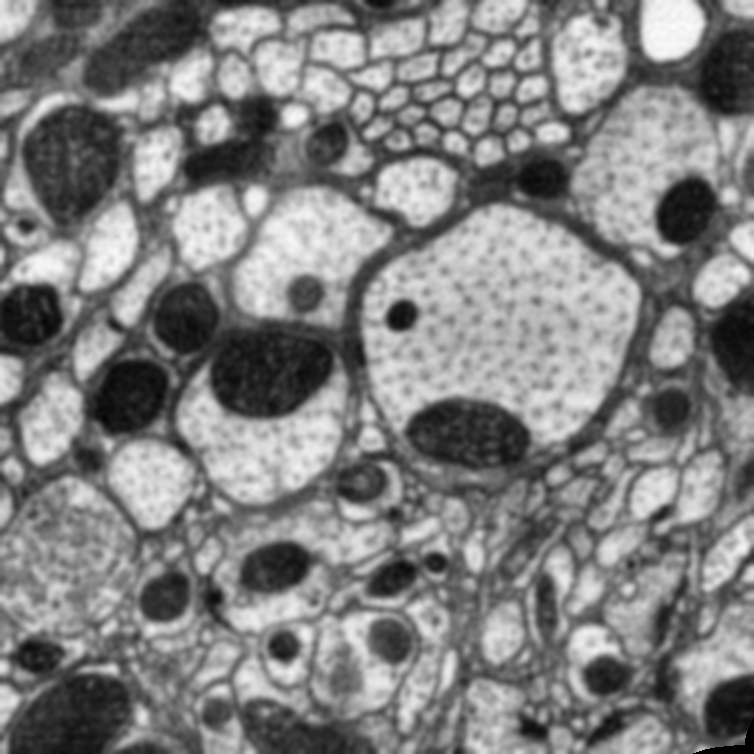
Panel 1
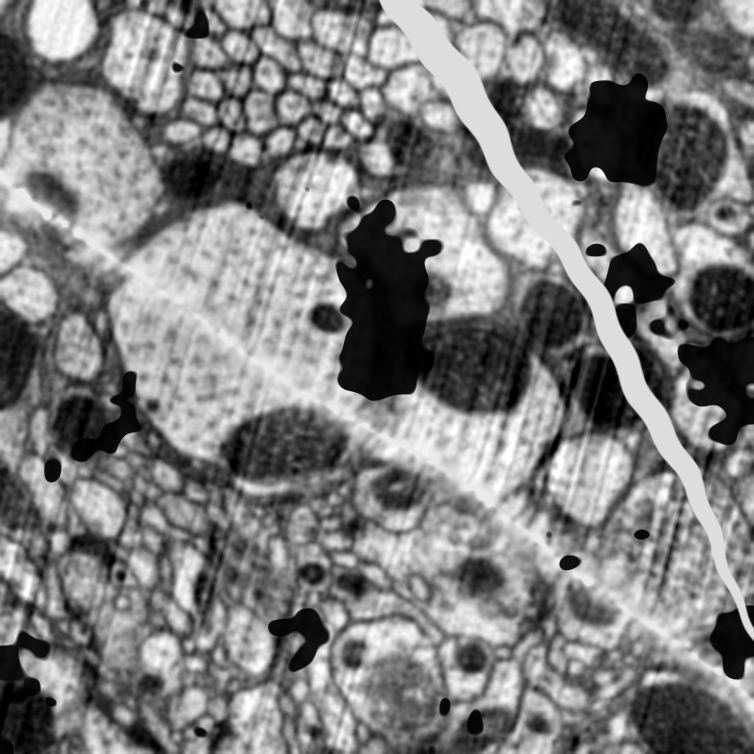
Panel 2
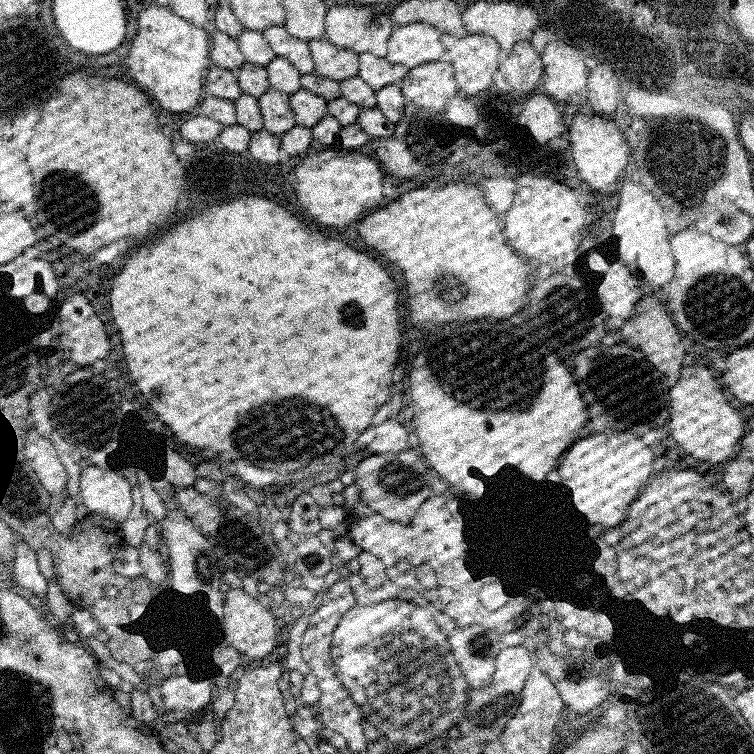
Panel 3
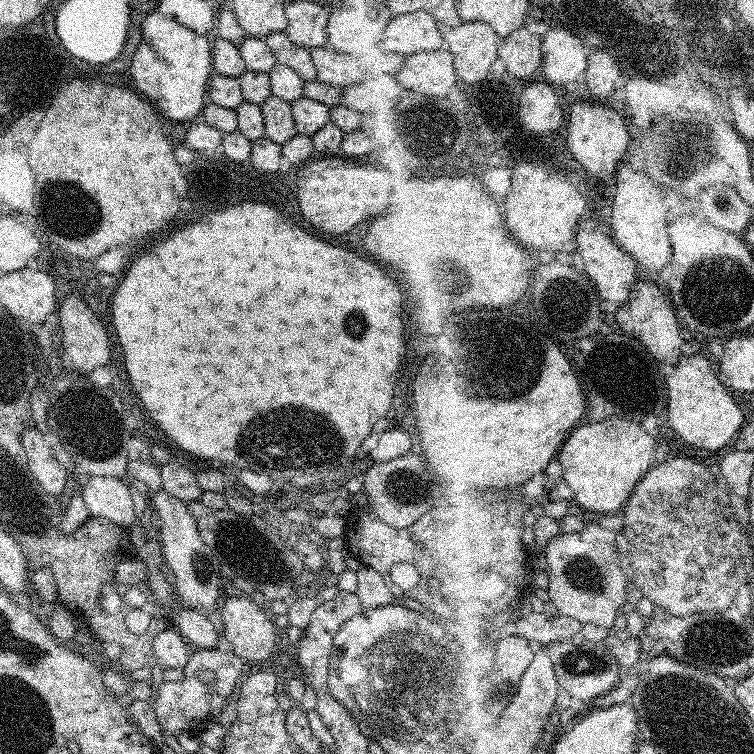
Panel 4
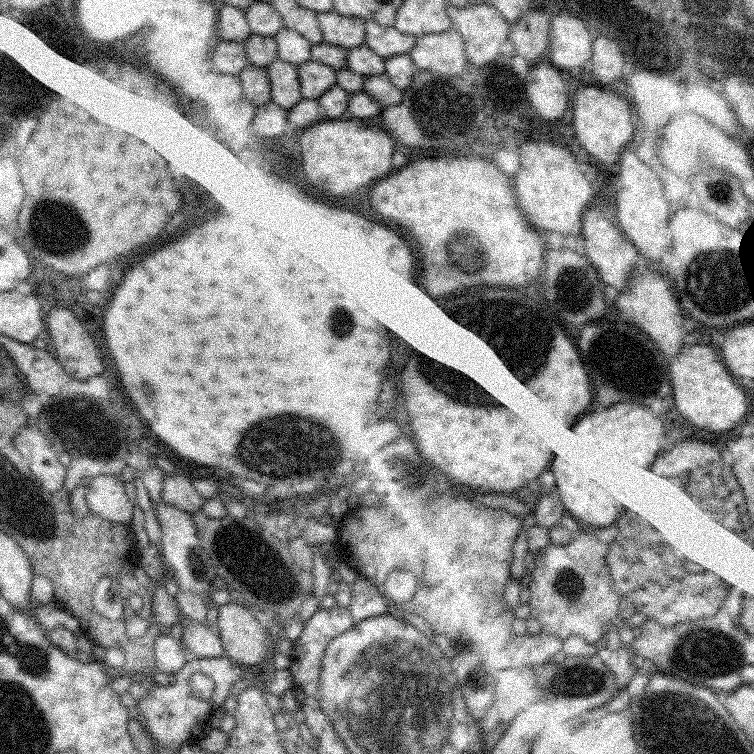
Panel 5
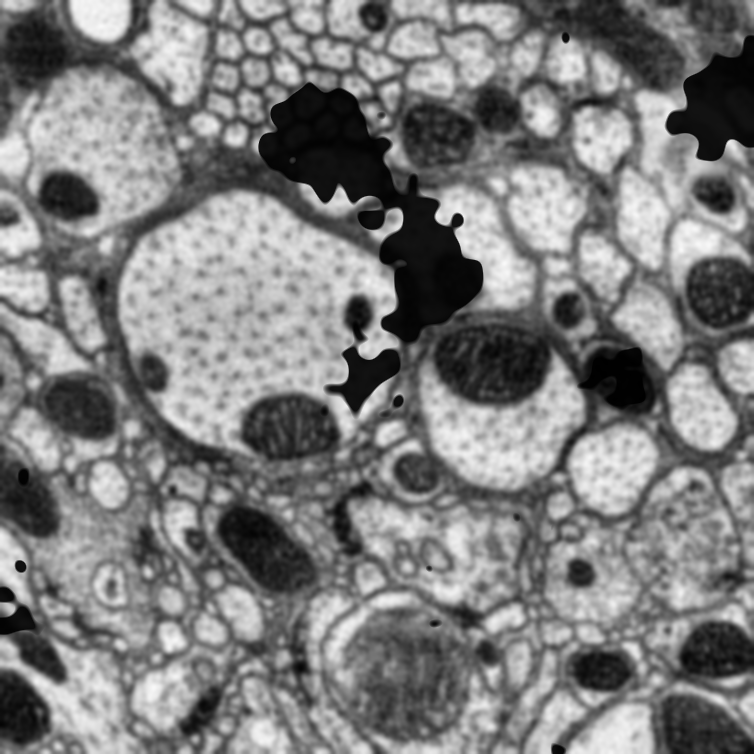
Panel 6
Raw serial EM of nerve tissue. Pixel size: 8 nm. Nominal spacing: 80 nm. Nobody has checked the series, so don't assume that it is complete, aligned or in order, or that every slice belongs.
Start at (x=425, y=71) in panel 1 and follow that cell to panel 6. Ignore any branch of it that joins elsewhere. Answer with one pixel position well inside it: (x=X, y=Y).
(x=332, y=55)

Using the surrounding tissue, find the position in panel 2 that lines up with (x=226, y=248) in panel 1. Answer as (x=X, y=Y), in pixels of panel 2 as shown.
(x=510, y=247)

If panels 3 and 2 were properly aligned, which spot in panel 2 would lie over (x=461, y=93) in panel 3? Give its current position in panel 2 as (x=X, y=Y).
(x=438, y=95)

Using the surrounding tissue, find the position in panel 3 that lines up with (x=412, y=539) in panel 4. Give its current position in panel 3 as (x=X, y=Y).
(x=410, y=529)

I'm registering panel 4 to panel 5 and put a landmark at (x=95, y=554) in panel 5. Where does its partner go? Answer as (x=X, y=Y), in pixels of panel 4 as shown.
(x=95, y=553)

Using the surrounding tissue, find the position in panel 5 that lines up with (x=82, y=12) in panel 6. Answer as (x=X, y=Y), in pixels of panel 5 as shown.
(x=95, y=6)

